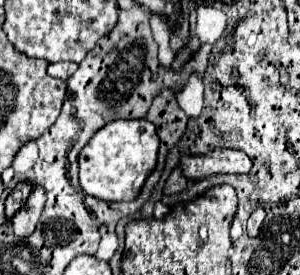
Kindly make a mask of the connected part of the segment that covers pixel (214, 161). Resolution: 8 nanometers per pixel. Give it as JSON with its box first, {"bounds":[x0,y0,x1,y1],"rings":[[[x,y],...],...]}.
{"bounds":[181,148,251,180],"rings":[[[215,148],[209,154],[199,154],[199,156],[181,156],[181,170],[187,178],[199,180],[211,174],[247,174],[251,168],[251,158],[233,148]]]}

